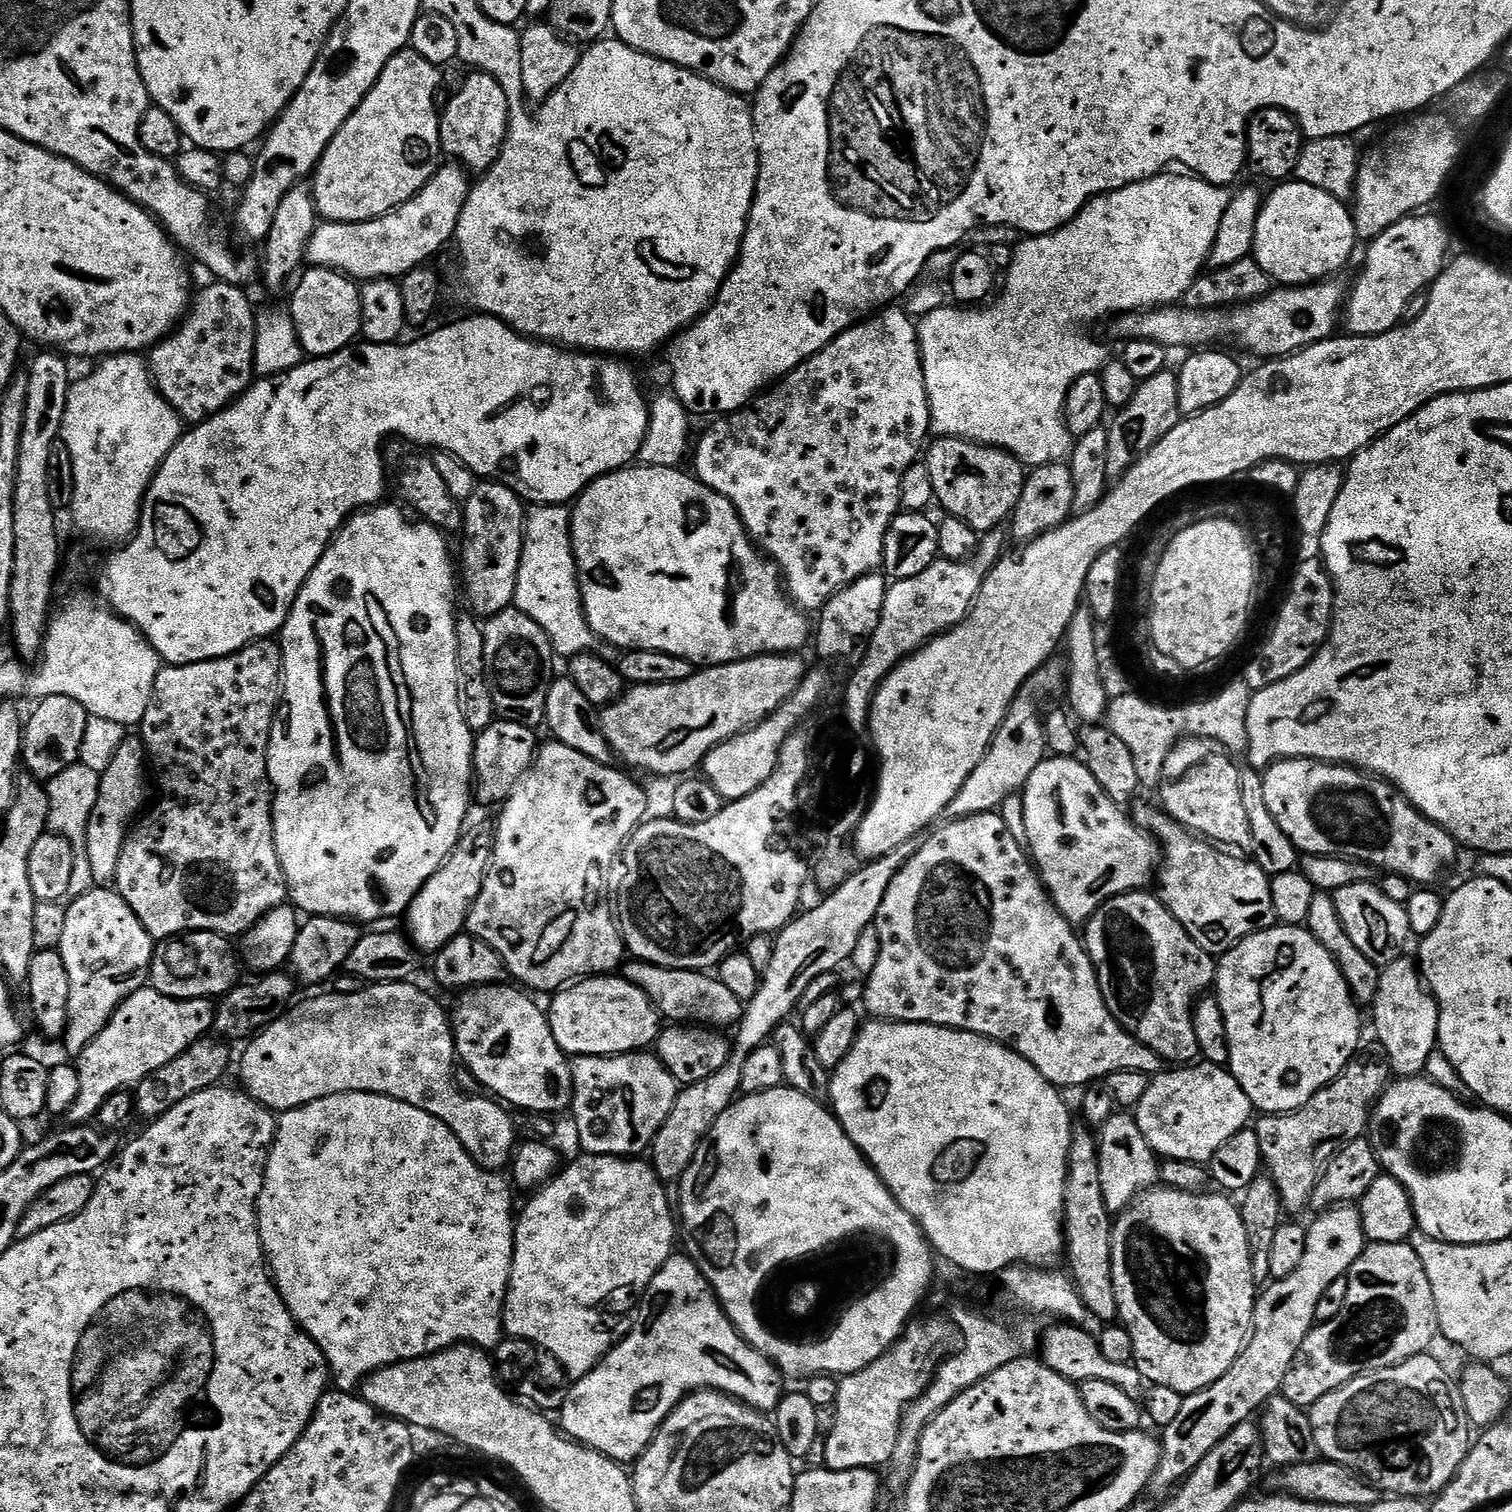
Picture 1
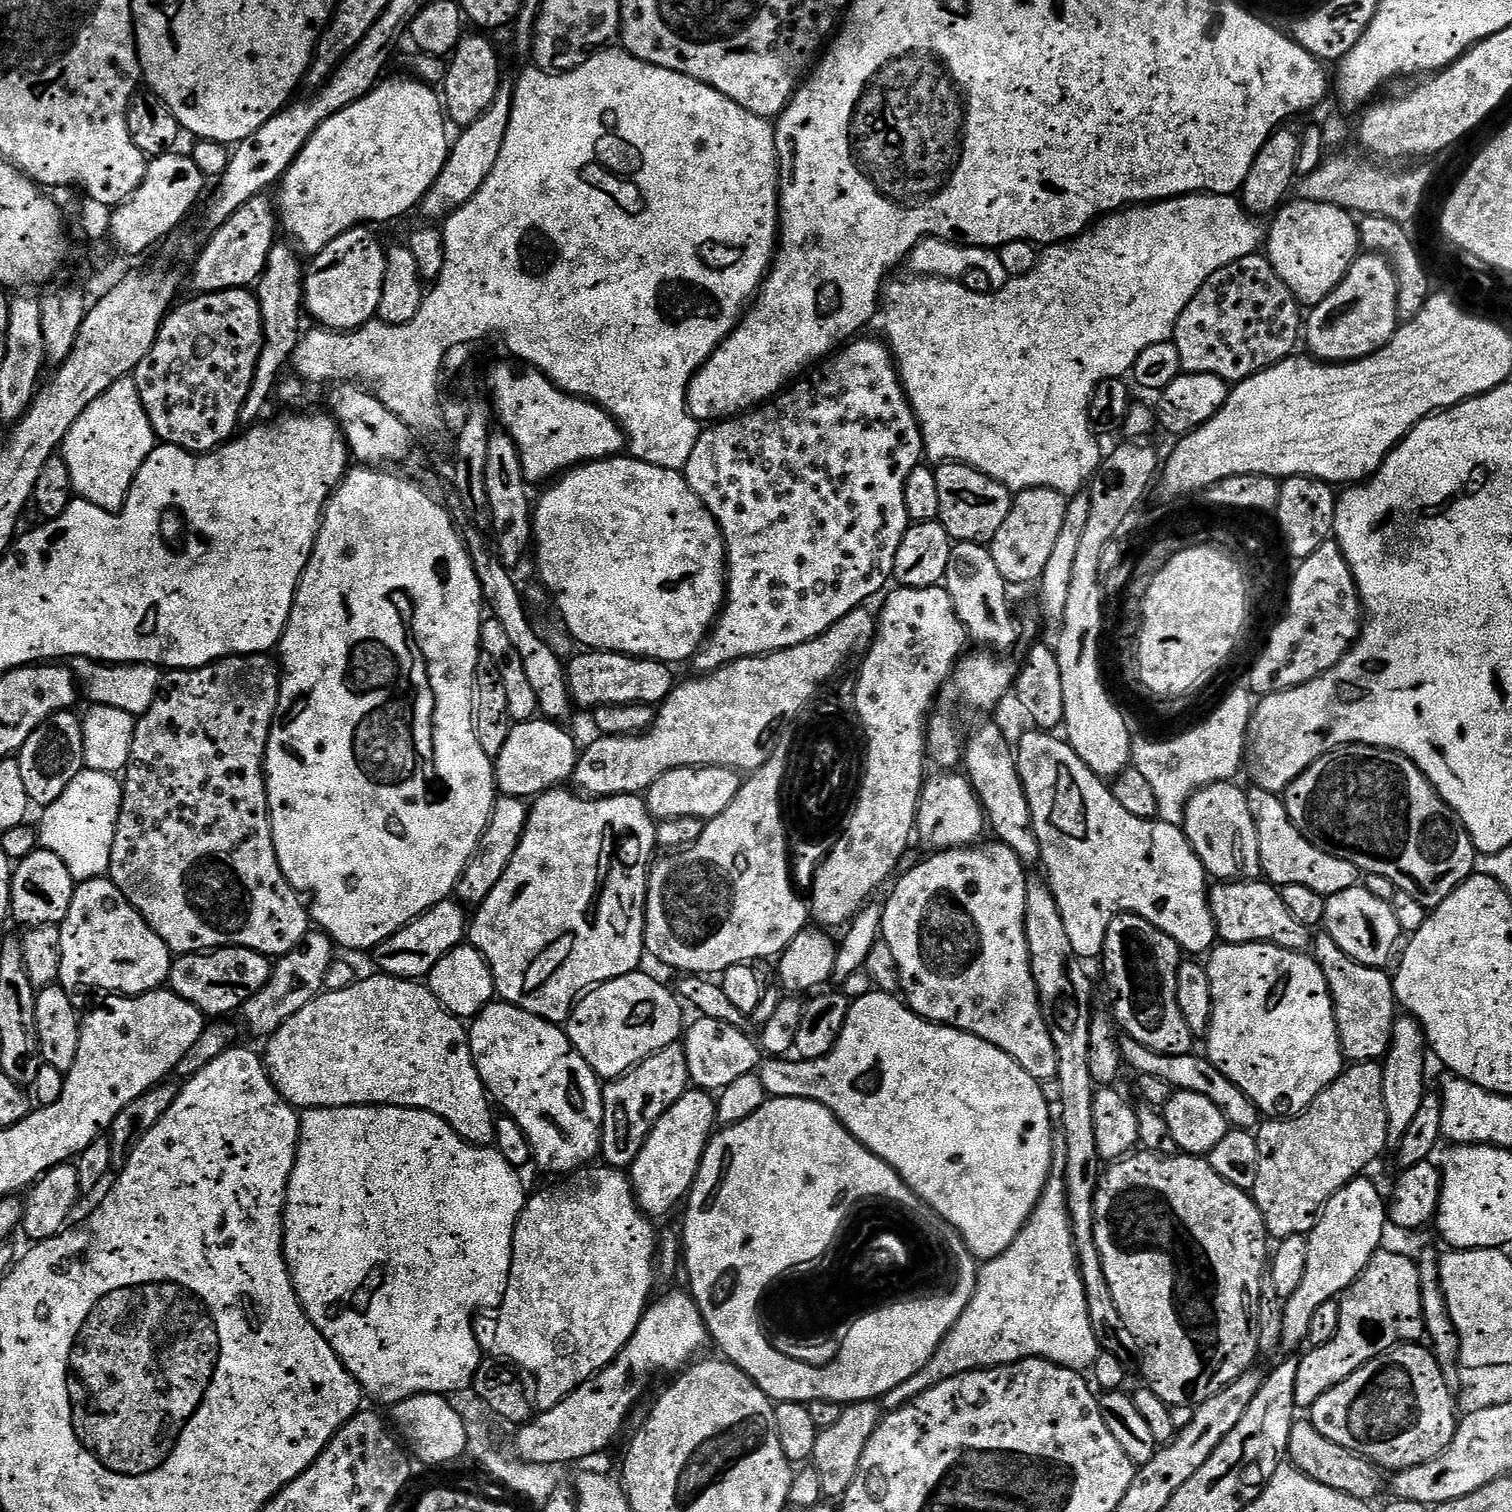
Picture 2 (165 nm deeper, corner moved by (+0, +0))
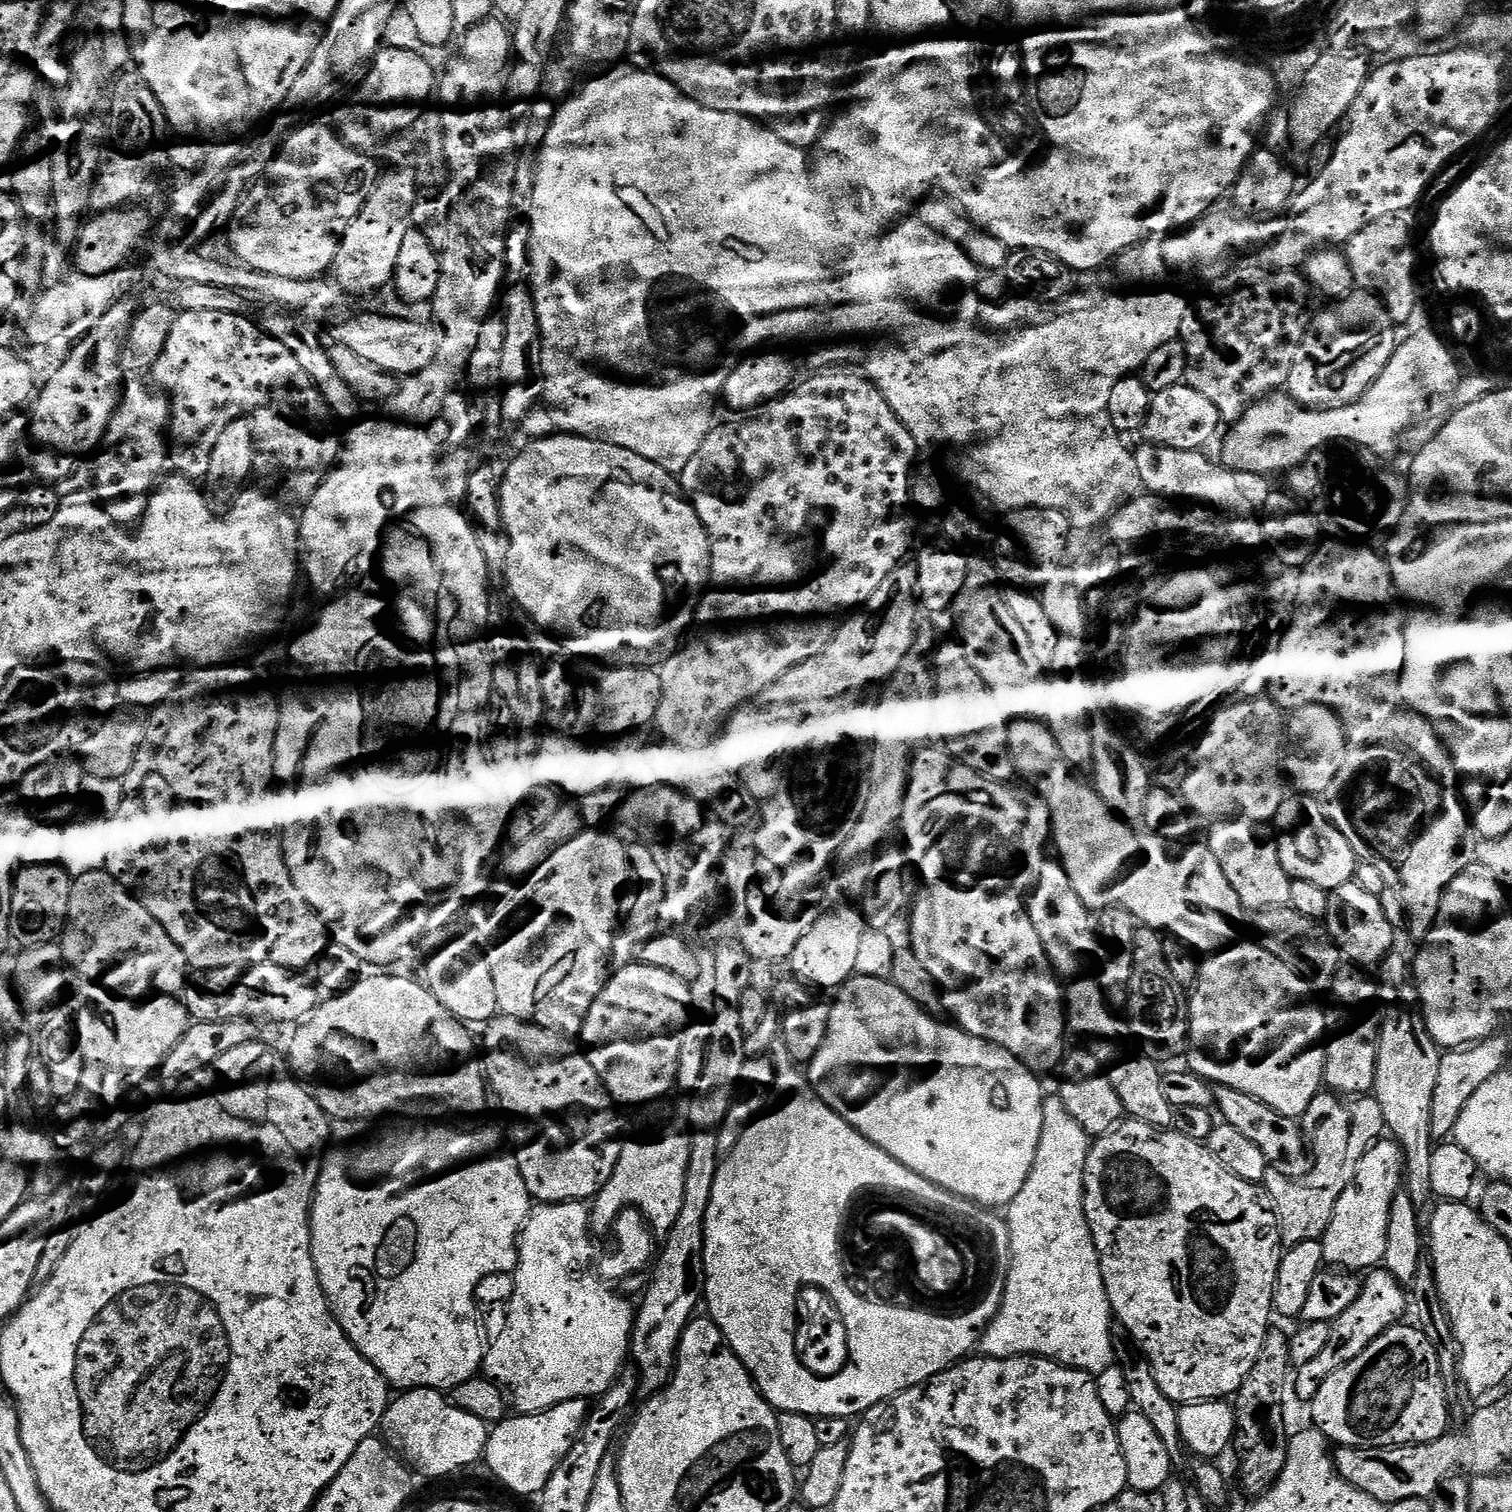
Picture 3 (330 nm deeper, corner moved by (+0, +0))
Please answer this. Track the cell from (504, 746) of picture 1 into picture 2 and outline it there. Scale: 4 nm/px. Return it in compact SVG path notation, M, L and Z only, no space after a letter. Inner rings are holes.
M547 718L513 723L510 738L506 738L506 746L502 746L502 750L494 758L499 795L535 798L541 792L571 781L577 759L575 738L559 723Z

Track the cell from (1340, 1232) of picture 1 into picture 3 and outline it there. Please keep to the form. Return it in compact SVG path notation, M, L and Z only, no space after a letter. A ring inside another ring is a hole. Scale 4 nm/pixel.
M1382 1138L1373 1148L1366 1150L1366 1158L1358 1162L1358 1174L1354 1174L1354 1182L1342 1190L1334 1206L1330 1226L1324 1231L1322 1243L1325 1265L1340 1270L1372 1270L1383 1265L1386 1230L1390 1226L1390 1206L1394 1206L1394 1198L1402 1191L1405 1180L1404 1150L1395 1140Z

